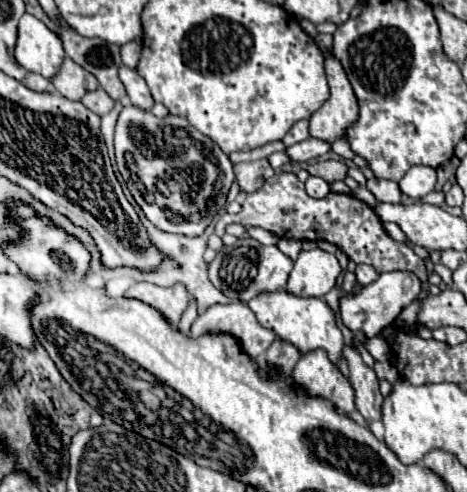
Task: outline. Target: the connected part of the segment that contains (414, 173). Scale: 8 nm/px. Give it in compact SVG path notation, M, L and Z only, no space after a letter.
M410 167L410 171L398 181L402 195L420 199L436 185L436 171L432 167Z

